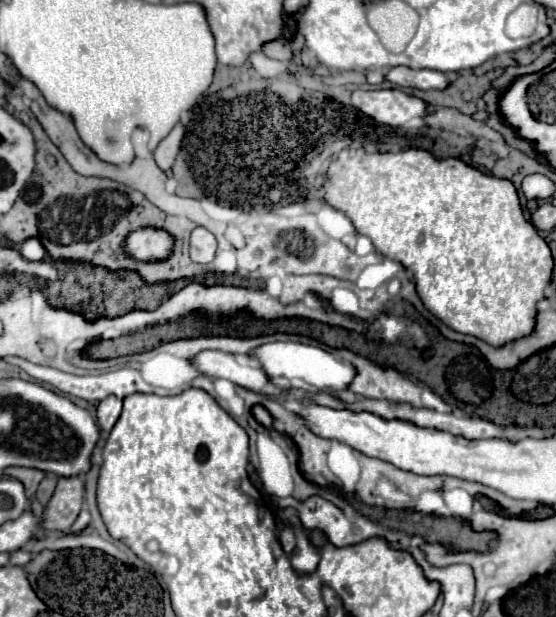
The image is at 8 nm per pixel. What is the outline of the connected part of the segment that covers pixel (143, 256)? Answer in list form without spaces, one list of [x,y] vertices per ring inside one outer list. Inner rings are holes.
[[[144,226],[144,230],[134,230],[132,234],[126,234],[122,248],[128,254],[128,258],[136,262],[164,262],[170,260],[174,254],[174,238],[166,230],[160,230],[158,226]]]

